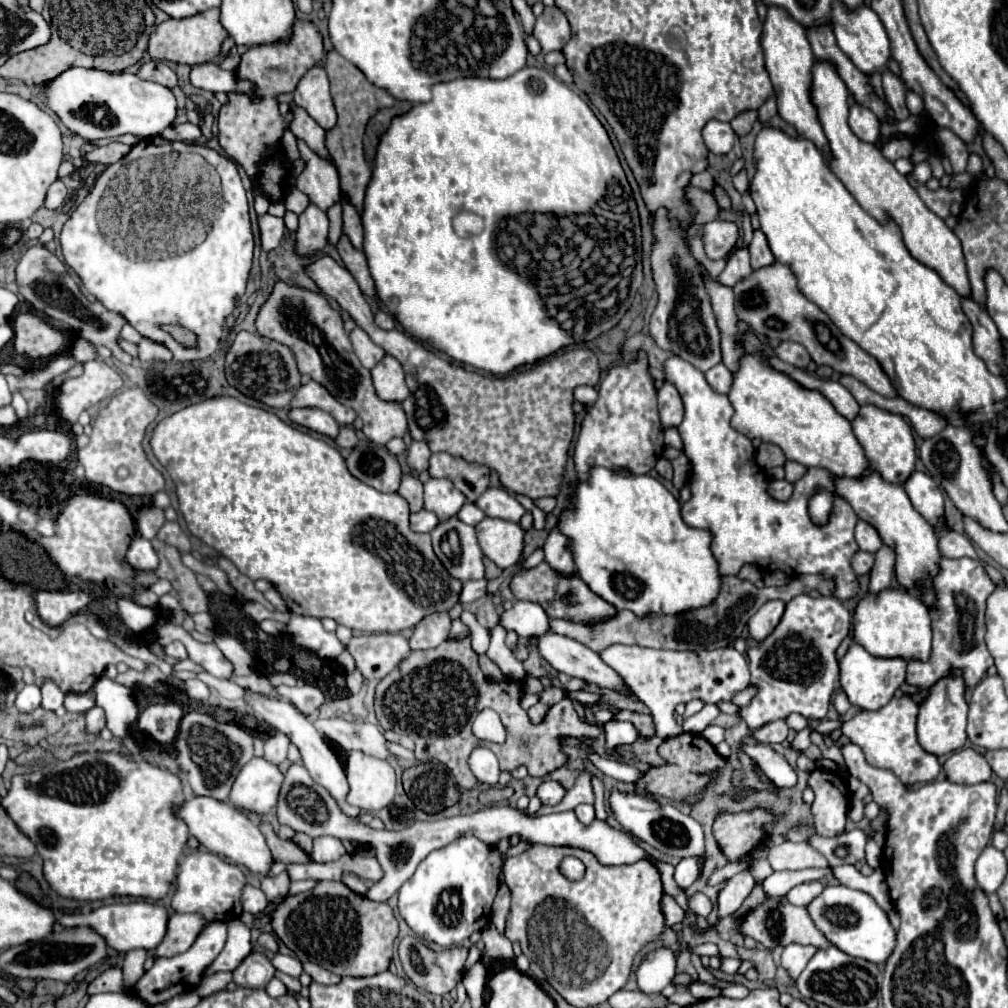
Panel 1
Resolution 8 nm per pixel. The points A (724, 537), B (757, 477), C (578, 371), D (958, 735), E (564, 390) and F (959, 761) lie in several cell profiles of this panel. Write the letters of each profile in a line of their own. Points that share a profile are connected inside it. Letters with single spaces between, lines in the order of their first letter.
A B
C E
D
F

